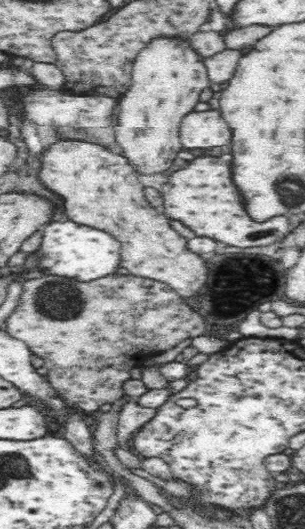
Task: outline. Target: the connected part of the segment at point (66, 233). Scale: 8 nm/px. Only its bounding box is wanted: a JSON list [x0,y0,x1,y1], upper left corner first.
[38,220,120,281]

